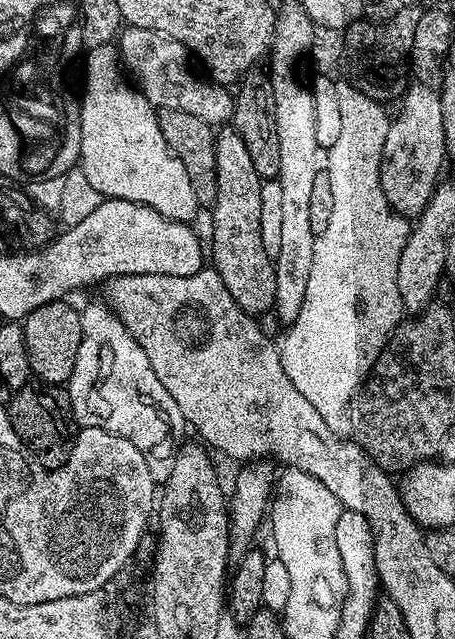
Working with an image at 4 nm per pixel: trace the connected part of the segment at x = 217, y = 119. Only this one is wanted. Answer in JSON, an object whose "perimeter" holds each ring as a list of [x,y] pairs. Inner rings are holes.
{"perimeter":[[[125,25],[118,34],[118,49],[123,69],[130,75],[140,94],[146,96],[157,111],[188,112],[213,128],[223,127],[231,119],[234,98],[229,87],[207,77],[199,78],[188,67],[190,52],[178,40],[150,28]]]}

